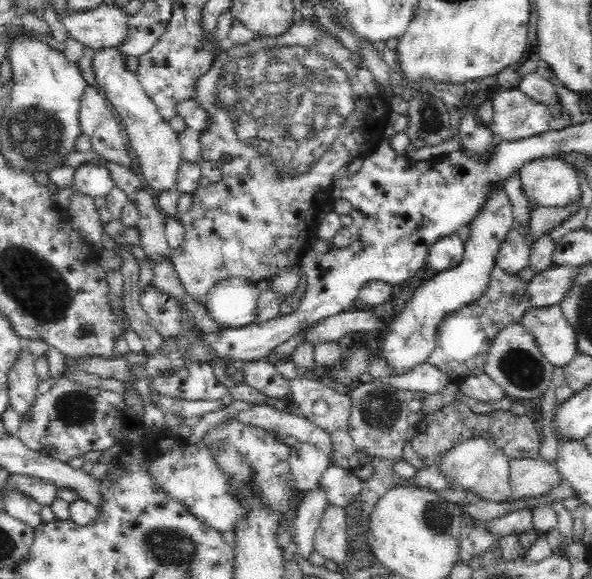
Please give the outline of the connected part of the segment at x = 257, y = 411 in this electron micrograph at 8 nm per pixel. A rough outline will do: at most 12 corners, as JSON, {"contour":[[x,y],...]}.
{"contour":[[257,405],[236,419],[312,443],[332,465],[331,434],[298,412]]}

